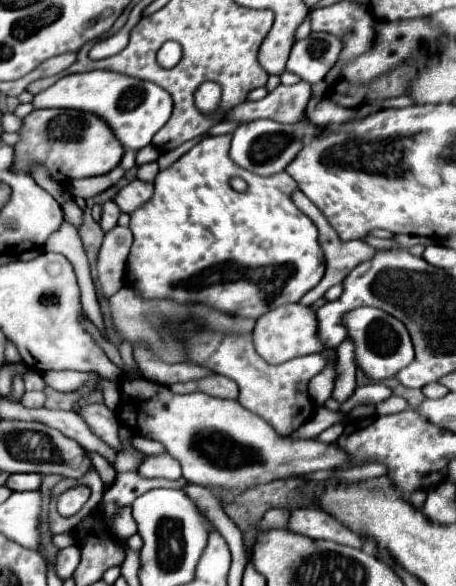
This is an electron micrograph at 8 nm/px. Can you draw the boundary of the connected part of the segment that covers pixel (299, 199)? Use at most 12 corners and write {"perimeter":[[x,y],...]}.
{"perimeter":[[297,189],[291,199],[319,229],[325,275],[301,297],[317,303],[377,249],[363,239],[343,243],[321,211]]}

